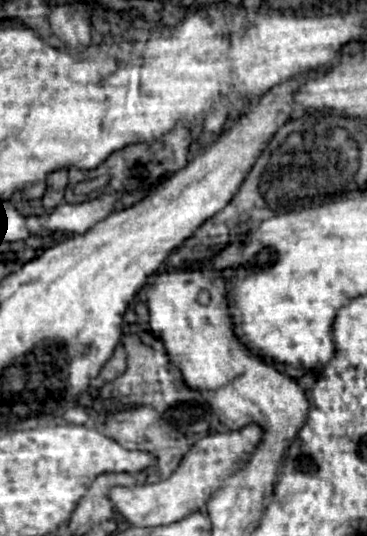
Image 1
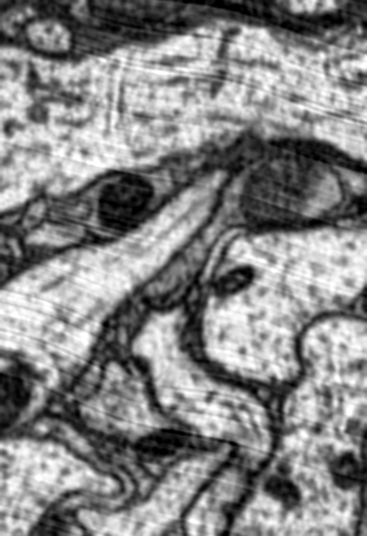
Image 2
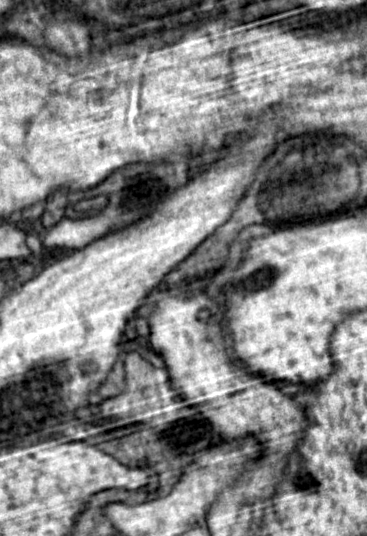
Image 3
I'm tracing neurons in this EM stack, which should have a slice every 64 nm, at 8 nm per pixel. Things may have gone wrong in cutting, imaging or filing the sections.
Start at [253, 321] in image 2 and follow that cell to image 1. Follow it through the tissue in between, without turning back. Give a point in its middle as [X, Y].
[297, 271]

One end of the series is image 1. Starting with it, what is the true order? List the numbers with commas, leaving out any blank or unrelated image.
1, 3, 2

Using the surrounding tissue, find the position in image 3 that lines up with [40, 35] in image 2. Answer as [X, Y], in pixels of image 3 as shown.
[54, 33]

